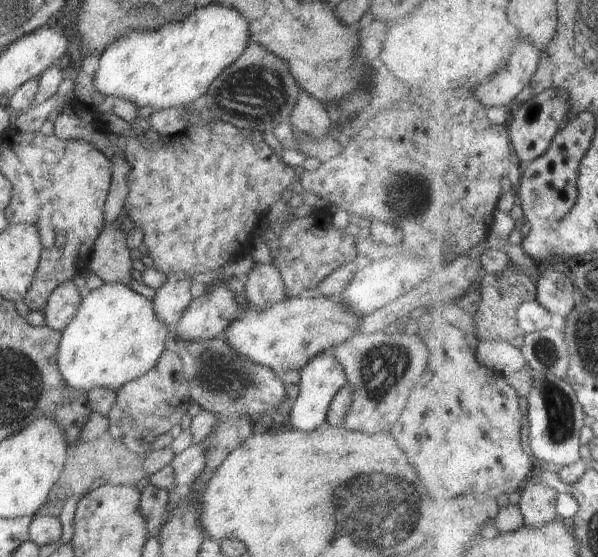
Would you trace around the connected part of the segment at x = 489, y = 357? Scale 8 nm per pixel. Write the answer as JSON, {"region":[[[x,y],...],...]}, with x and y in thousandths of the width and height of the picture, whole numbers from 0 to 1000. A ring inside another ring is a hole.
{"region":[[[804,612],[798,618],[801,650],[836,673],[849,675],[881,659],[875,628],[849,614]]]}

